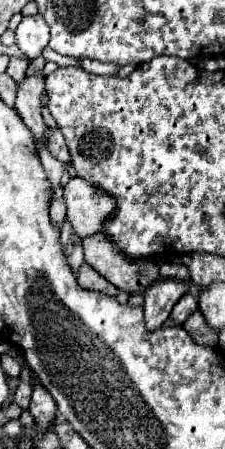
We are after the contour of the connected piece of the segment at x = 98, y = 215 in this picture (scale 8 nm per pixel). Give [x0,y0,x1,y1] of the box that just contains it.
[64,178,116,238]

